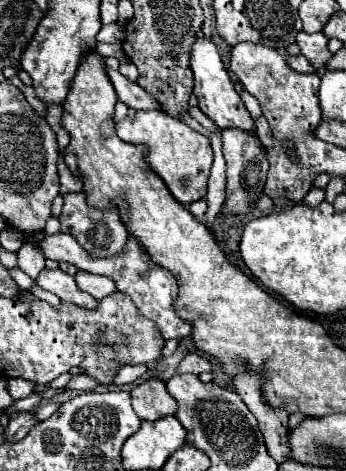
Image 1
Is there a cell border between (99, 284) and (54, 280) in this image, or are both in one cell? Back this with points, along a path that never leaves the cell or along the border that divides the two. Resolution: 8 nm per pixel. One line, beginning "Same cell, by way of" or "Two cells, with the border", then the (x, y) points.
Two cells, with the border (74, 276), (77, 285), (83, 291), (86, 291), (87, 293), (89, 293), (90, 296), (95, 297), (95, 299), (98, 299), (99, 301)

